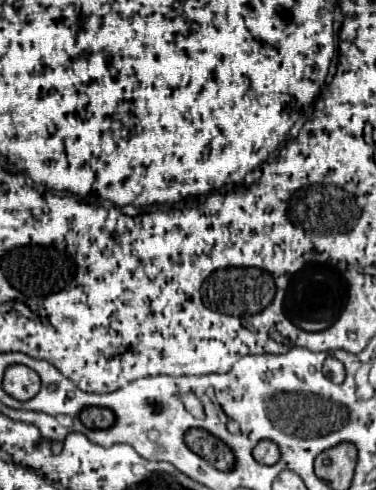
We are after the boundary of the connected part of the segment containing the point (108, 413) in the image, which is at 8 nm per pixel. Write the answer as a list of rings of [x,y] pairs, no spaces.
[[[86,408],[80,414],[80,420],[86,428],[110,428],[114,424],[114,412],[108,408]]]

